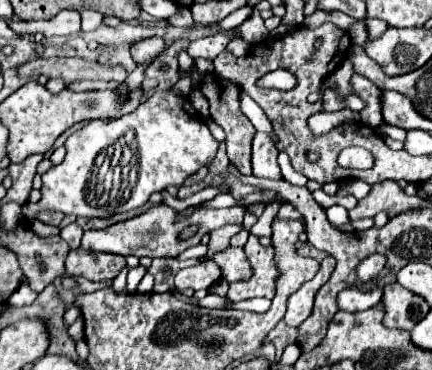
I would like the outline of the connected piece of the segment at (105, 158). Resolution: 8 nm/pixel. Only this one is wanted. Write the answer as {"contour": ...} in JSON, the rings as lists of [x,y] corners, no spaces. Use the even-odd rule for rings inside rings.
{"contour":[[[173,89],[155,91],[143,105],[139,105],[133,113],[123,115],[115,121],[89,121],[83,129],[75,131],[67,143],[67,155],[61,165],[51,167],[43,175],[43,197],[35,205],[23,205],[23,215],[33,219],[37,211],[51,209],[61,211],[65,215],[75,217],[111,217],[115,213],[131,211],[149,201],[149,195],[155,191],[163,191],[169,185],[181,187],[185,177],[197,173],[203,165],[211,163],[217,153],[217,141],[213,139],[211,131],[207,129],[205,121],[199,113],[189,105],[189,97],[175,95]]]}

